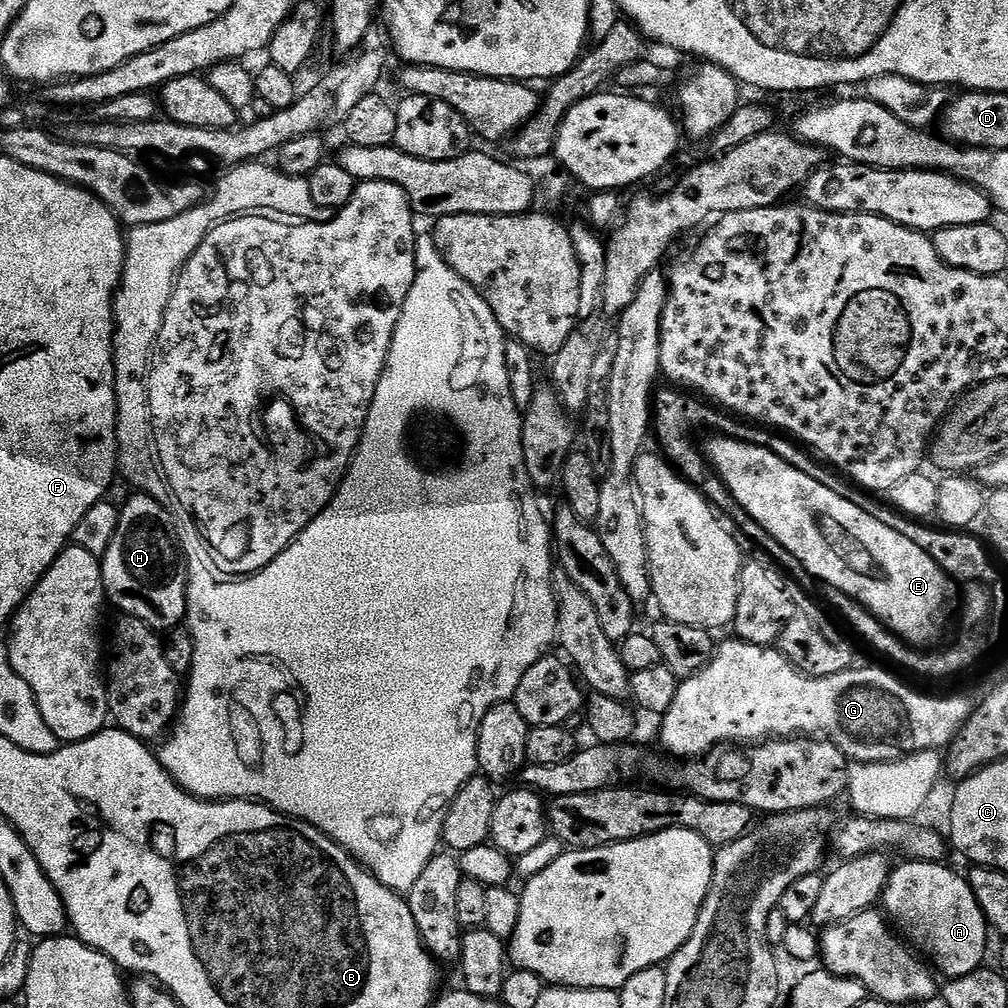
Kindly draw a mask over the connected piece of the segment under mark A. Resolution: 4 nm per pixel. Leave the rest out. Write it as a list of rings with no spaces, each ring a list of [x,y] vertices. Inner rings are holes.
[[[905,861],[904,865],[897,865],[888,878],[884,888],[882,908],[893,925],[917,948],[922,948],[930,957],[934,958],[933,965],[945,975],[947,979],[964,977],[974,973],[987,961],[988,936],[990,929],[982,908],[974,896],[973,888],[968,884],[965,875],[961,876],[948,868],[945,863],[930,863],[918,861]]]

